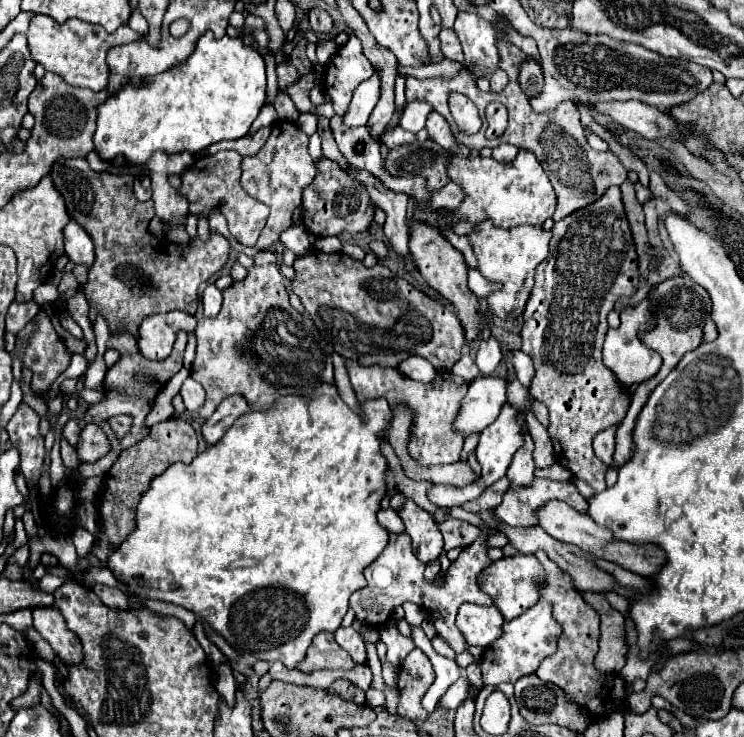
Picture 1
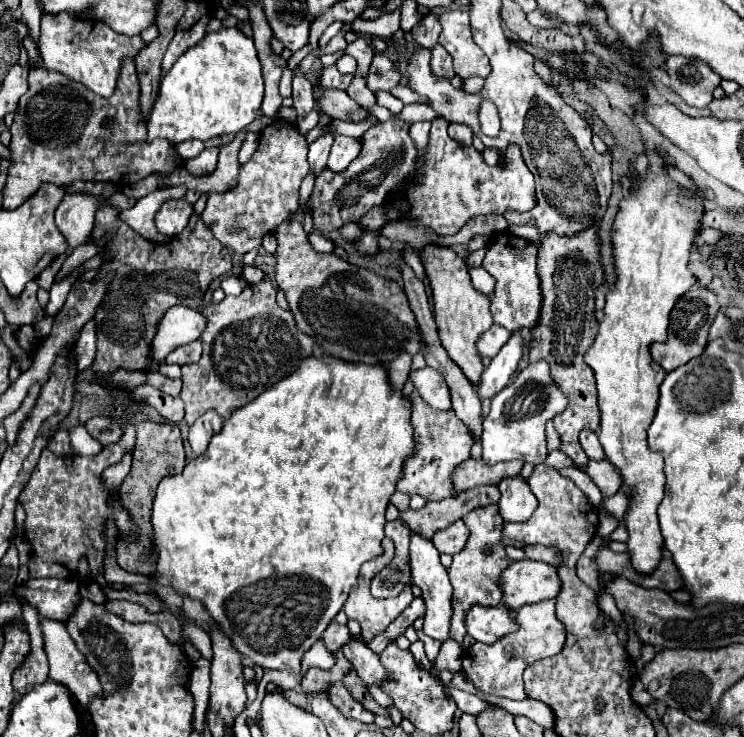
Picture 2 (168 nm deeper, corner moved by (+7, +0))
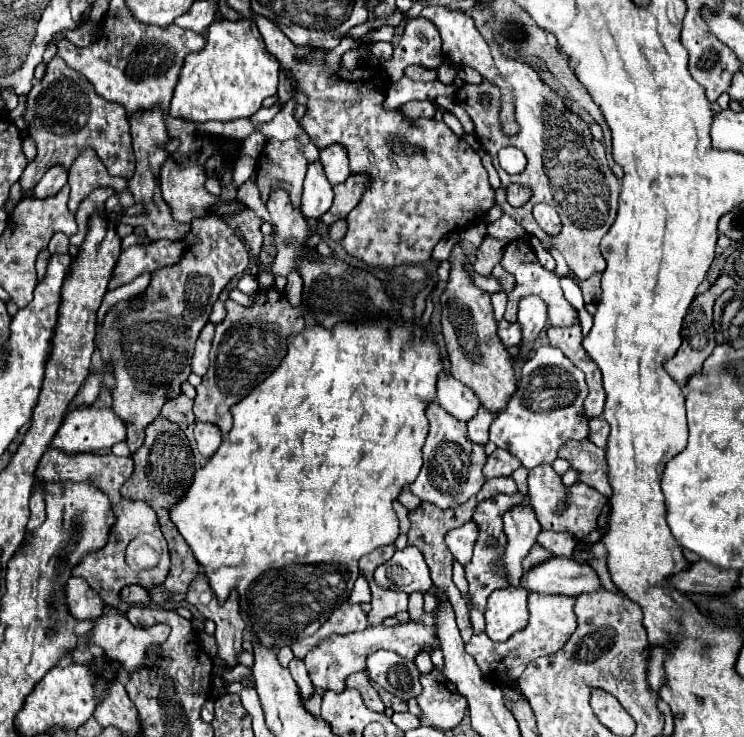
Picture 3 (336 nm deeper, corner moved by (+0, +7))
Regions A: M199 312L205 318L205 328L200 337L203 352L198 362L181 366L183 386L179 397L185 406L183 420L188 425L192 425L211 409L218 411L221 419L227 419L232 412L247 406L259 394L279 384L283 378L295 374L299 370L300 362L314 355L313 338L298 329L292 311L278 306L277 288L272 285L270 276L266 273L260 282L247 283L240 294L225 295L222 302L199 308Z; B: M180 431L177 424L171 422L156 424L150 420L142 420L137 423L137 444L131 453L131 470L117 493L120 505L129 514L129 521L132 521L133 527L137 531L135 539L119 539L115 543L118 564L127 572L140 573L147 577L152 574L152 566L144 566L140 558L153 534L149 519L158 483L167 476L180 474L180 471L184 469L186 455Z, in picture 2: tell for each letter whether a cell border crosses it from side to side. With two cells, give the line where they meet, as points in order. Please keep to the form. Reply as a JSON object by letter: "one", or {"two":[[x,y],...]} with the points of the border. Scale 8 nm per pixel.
{"A":"one","B":"one"}

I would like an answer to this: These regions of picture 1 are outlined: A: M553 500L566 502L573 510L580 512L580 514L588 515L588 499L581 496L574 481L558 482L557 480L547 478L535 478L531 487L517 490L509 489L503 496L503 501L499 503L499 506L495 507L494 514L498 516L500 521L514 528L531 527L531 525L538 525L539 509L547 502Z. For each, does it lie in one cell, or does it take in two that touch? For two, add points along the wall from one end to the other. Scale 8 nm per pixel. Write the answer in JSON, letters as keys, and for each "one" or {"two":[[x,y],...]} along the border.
{"A":"one"}

